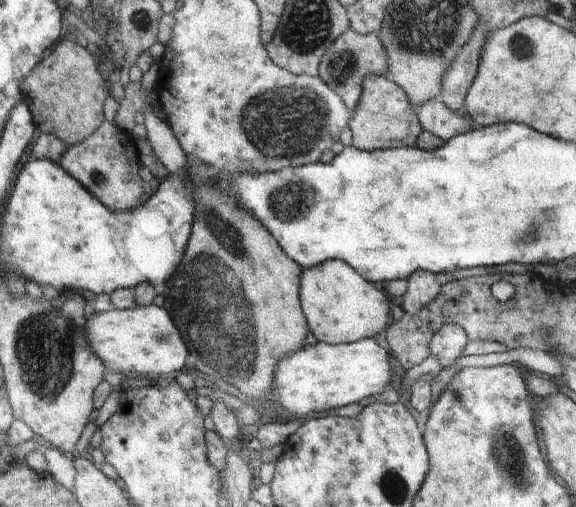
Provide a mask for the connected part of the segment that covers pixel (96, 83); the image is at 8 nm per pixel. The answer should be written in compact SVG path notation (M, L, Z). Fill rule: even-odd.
M62 39L53 53L41 61L34 72L24 82L28 86L25 102L30 104L34 122L38 130L47 134L56 134L66 144L78 144L92 136L105 121L104 101L109 97L109 85L103 73L96 67L91 47L82 47L77 40ZM38 80L58 86L58 100L34 100L34 86Z

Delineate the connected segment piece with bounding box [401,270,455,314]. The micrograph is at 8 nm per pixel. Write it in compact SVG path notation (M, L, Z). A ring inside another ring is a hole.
M417 270L407 278L408 287L403 296L401 306L405 313L415 314L424 306L429 305L441 294L442 286L454 281L452 273L432 273L428 270Z

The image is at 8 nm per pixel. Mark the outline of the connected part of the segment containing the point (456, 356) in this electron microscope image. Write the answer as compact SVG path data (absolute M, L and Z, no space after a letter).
M457 324L445 325L444 329L438 330L438 334L434 334L430 356L438 360L444 368L454 366L463 357L462 352L468 341L463 328Z

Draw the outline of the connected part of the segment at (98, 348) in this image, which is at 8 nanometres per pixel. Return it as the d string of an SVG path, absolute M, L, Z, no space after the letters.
M153 303L133 309L90 312L85 333L94 354L114 372L136 372L155 379L158 374L170 374L186 367L189 349L176 323L165 310Z

